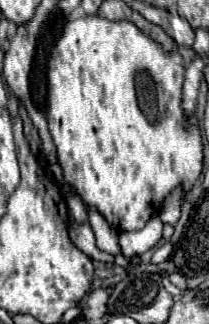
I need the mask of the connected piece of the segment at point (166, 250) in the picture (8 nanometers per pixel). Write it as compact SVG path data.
M161 244L161 246L153 252L153 256L151 256L151 264L165 262L165 260L171 256L171 252L173 252L173 244Z

